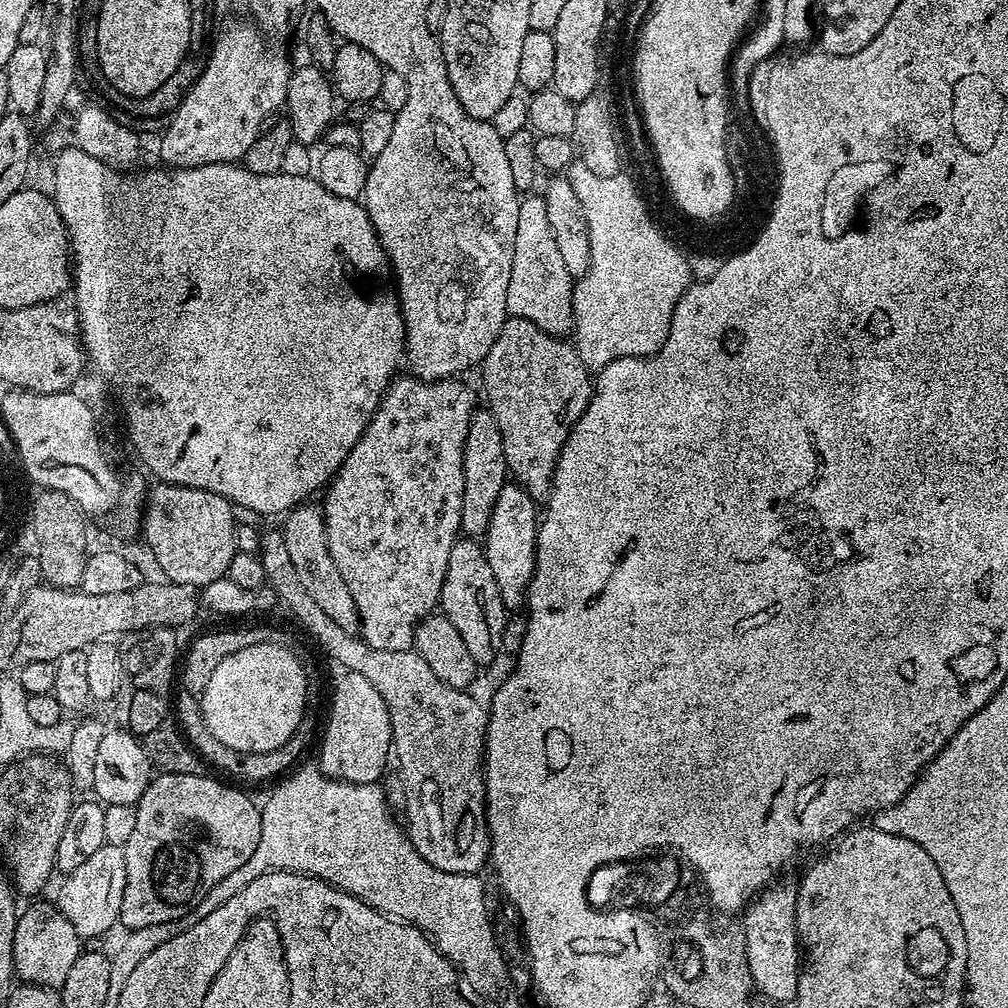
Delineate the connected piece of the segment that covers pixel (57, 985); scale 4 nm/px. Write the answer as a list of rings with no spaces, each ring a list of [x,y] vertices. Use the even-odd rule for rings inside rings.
[[[32,902],[28,909],[21,911],[16,918],[14,926],[14,946],[12,947],[12,970],[13,973],[25,984],[37,984],[43,988],[61,989],[66,977],[73,967],[74,960],[82,953],[82,938],[74,930],[74,926],[70,926],[70,922],[66,922],[66,916],[60,912],[55,903],[36,904],[40,902]]]

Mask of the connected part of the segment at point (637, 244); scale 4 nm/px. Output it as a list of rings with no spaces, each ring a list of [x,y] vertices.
[[[578,158],[566,169],[566,179],[570,186],[574,186],[574,194],[583,200],[588,211],[586,226],[590,226],[590,266],[587,274],[575,281],[572,290],[572,326],[576,349],[589,370],[599,370],[620,358],[653,356],[666,342],[672,315],[682,298],[680,291],[688,279],[684,262],[653,231],[628,180],[600,179],[589,172]]]

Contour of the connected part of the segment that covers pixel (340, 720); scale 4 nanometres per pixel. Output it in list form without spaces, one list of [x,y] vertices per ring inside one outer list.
[[[345,670],[339,674],[332,688],[332,705],[328,708],[324,737],[320,740],[318,767],[334,780],[375,784],[385,775],[384,767],[390,764],[393,755],[390,714],[378,690],[362,674]]]

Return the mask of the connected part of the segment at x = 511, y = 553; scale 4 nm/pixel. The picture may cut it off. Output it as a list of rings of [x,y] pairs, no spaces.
[[[505,482],[502,494],[498,494],[498,502],[494,502],[494,514],[490,514],[488,528],[482,537],[482,547],[486,554],[486,562],[490,562],[490,570],[494,573],[494,582],[498,582],[498,594],[502,594],[505,609],[523,609],[528,599],[528,588],[536,573],[536,529],[538,527],[538,504],[532,495],[524,489],[523,484]]]

